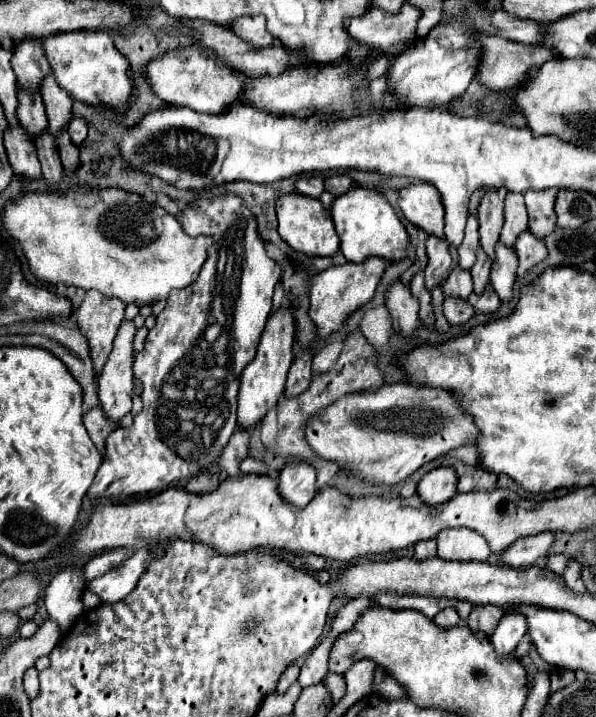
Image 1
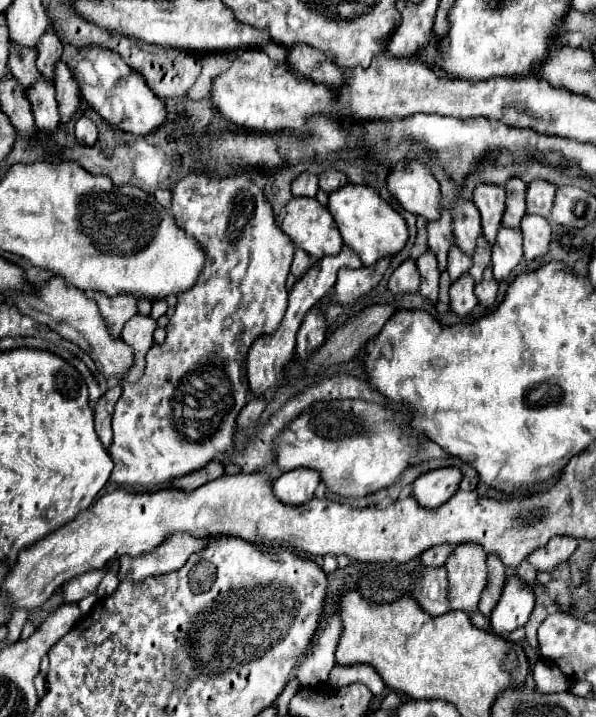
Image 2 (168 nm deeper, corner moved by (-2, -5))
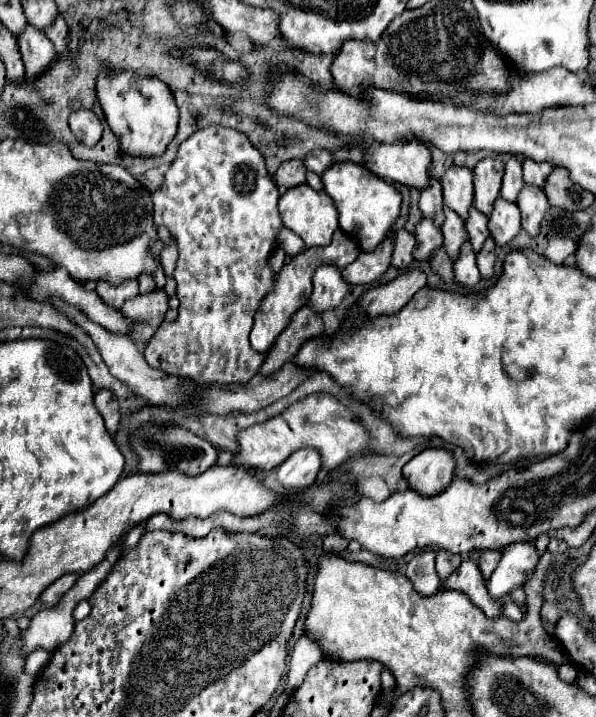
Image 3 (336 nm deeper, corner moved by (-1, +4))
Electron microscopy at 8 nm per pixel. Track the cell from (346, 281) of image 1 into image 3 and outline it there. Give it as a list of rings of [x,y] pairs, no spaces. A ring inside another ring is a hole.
[[[386,237],[374,251],[362,251],[354,263],[342,269],[342,277],[350,285],[368,285],[374,283],[384,275],[384,271],[390,267],[392,257],[392,241]]]

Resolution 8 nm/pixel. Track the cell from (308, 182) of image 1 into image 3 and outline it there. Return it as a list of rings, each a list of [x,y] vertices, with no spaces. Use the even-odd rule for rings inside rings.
[[[292,159],[292,161],[286,161],[278,167],[276,175],[274,175],[274,181],[286,189],[290,187],[296,187],[296,185],[302,185],[306,183],[306,167],[300,159]]]

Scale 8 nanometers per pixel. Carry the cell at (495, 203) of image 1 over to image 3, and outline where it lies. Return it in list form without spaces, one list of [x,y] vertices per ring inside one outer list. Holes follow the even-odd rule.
[[[484,157],[474,167],[474,205],[484,215],[492,213],[494,201],[500,197],[504,175],[502,157]]]

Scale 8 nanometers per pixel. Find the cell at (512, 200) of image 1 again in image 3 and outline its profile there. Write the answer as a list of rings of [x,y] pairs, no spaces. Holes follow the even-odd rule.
[[[510,157],[506,161],[506,171],[504,171],[504,181],[502,181],[502,197],[508,201],[516,201],[520,189],[524,187],[522,181],[522,159],[524,157]]]

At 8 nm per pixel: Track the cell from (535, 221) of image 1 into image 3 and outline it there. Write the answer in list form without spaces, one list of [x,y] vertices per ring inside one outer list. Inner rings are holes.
[[[524,159],[524,183],[528,185],[536,185],[536,187],[544,187],[548,175],[552,173],[552,165],[548,163],[538,163],[532,159]]]

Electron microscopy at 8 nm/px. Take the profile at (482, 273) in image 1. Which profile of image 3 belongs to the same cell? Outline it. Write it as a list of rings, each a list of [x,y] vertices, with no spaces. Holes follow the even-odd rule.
[[[472,207],[468,211],[468,219],[464,221],[464,227],[466,227],[468,237],[472,241],[474,253],[478,253],[482,243],[490,237],[490,233],[488,233],[488,217],[484,217],[484,213],[480,213],[476,207]]]

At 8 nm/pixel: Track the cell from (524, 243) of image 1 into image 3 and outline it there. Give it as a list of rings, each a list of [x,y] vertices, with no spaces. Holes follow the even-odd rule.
[[[524,185],[520,191],[520,197],[516,199],[516,205],[522,211],[522,229],[528,235],[538,235],[540,231],[540,221],[544,219],[548,211],[548,199],[542,189],[532,189],[532,185]]]

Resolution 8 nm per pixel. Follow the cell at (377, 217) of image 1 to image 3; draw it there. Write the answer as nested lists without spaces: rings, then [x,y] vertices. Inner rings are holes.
[[[342,161],[332,165],[332,169],[326,169],[322,175],[324,191],[332,197],[338,215],[340,215],[340,229],[354,237],[362,251],[374,249],[394,227],[398,215],[400,215],[400,203],[402,195],[384,179],[376,177],[372,171],[368,171],[364,165]]]

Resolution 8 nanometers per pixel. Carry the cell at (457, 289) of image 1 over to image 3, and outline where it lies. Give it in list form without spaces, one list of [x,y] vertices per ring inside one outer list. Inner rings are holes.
[[[444,209],[446,221],[442,225],[442,235],[444,235],[444,243],[442,247],[446,249],[446,253],[456,259],[460,253],[460,247],[464,243],[464,239],[468,239],[468,233],[464,229],[464,221],[460,219],[460,215],[452,209]]]

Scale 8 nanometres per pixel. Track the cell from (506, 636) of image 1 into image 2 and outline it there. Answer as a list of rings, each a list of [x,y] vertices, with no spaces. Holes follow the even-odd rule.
[[[511,574],[503,586],[501,598],[491,614],[491,630],[505,638],[509,632],[523,628],[535,606],[533,588],[527,586],[519,576]]]

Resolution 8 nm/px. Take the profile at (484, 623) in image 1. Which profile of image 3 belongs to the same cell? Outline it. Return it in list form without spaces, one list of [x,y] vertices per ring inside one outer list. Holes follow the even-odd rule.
[[[474,549],[474,553],[476,553],[478,567],[480,567],[484,579],[490,579],[490,575],[492,575],[492,571],[496,569],[496,565],[498,565],[502,553],[500,553],[498,549],[486,549],[486,551],[482,551],[482,549]]]

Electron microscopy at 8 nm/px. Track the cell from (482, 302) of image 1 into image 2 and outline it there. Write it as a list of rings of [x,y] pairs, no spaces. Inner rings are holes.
[[[487,268],[487,270],[483,272],[483,282],[475,286],[475,294],[477,294],[477,298],[479,298],[479,304],[485,306],[485,308],[495,302],[495,296],[497,296],[497,282],[495,282],[495,278],[493,278],[491,268]]]

